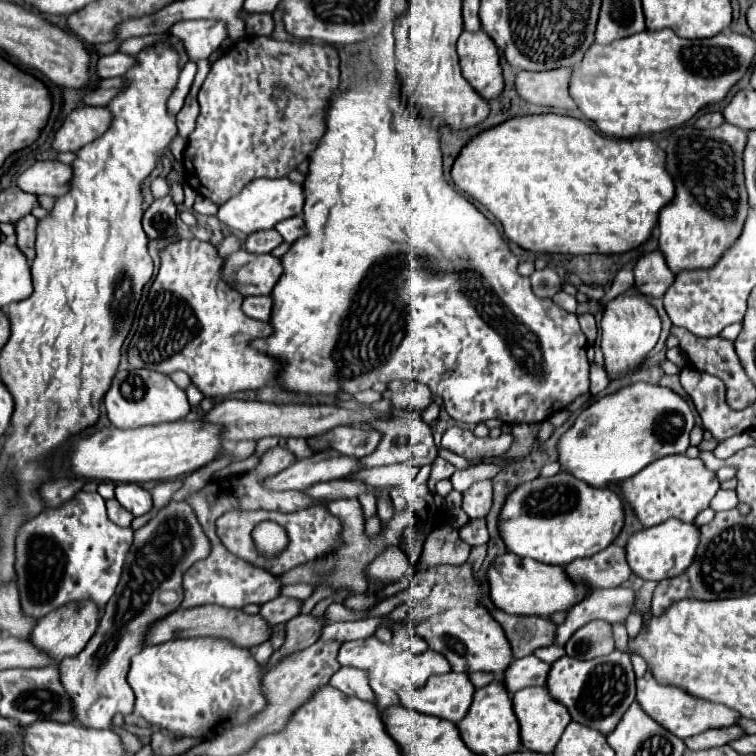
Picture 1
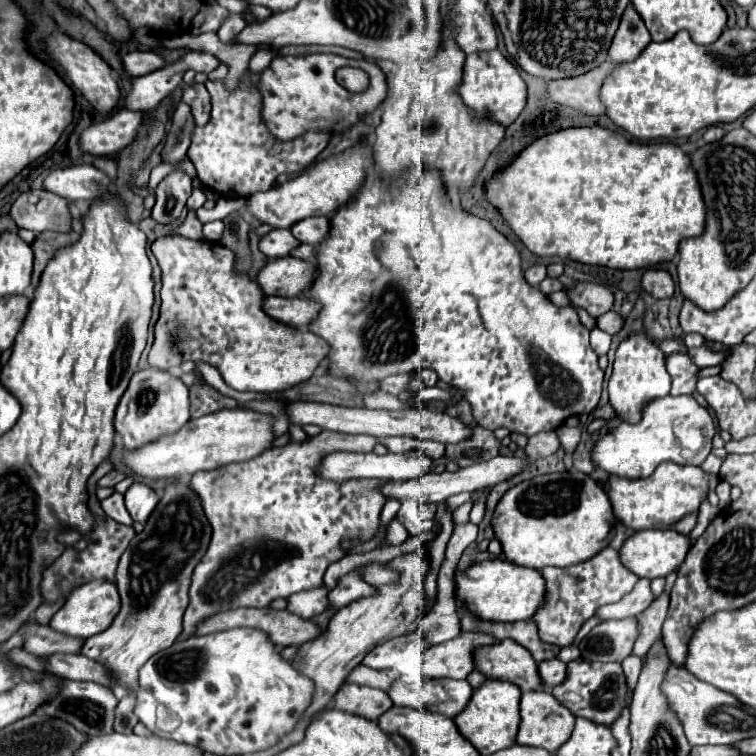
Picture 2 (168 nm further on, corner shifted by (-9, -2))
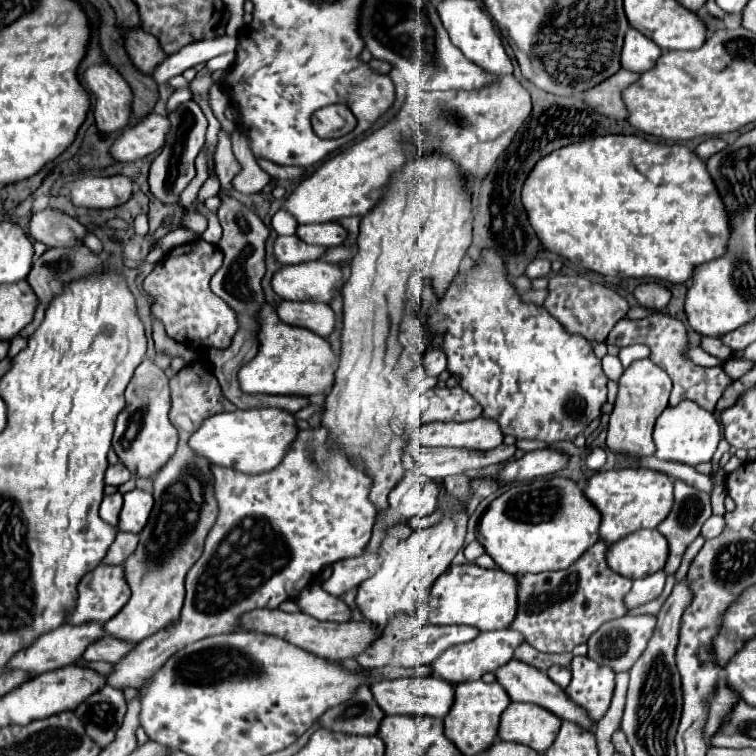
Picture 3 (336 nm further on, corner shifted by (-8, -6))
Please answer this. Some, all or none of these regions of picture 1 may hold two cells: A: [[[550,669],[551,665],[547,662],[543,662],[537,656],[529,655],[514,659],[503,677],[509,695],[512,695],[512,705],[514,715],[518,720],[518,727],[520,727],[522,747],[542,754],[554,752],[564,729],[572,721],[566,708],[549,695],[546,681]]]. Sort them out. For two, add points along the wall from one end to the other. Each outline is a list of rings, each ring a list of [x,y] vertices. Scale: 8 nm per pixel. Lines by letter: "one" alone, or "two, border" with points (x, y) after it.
A: two, border (545, 686), (525, 686), (511, 694)

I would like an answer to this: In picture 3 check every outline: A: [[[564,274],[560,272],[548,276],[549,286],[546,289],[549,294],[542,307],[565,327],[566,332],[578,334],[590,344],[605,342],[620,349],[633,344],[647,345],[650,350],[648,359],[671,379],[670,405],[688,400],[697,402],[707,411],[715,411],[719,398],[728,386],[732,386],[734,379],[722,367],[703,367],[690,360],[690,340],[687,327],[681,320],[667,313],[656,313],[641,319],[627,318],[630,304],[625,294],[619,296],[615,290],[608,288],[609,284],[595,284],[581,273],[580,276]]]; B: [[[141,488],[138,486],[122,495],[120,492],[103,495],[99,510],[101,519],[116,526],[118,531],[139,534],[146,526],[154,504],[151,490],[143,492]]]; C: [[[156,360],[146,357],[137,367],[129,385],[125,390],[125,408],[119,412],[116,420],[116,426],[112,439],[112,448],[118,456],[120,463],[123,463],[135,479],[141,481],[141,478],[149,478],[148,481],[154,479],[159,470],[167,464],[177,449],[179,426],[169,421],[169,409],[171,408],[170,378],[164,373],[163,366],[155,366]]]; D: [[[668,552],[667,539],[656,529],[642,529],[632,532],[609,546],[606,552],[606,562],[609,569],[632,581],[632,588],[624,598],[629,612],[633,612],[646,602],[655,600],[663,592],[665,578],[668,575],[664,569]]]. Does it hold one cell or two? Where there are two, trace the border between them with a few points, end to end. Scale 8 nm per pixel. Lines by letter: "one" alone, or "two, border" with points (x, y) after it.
A: two, border (626, 317), (623, 317), (608, 332), (606, 342)
B: two, border (122, 495), (122, 506), (118, 513), (116, 526)
C: one
D: two, border (663, 569), (648, 573), (632, 581)

